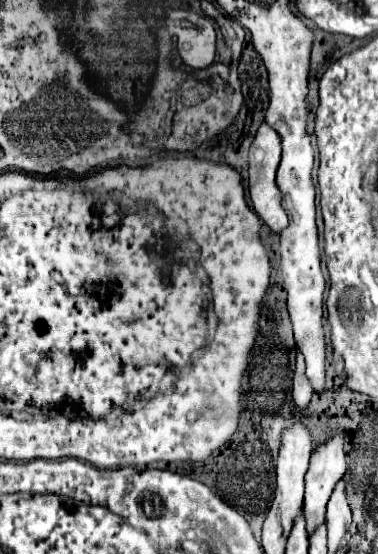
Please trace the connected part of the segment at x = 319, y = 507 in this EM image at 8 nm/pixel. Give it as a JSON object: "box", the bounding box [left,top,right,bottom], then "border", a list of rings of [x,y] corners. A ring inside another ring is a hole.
{"box":[304,434,346,538],"border":[[[336,434],[330,442],[316,448],[310,458],[310,468],[306,472],[306,498],[304,498],[304,518],[308,528],[308,538],[316,532],[320,524],[326,522],[326,504],[336,488],[336,484],[346,474],[346,460],[342,450],[342,436]]]}

